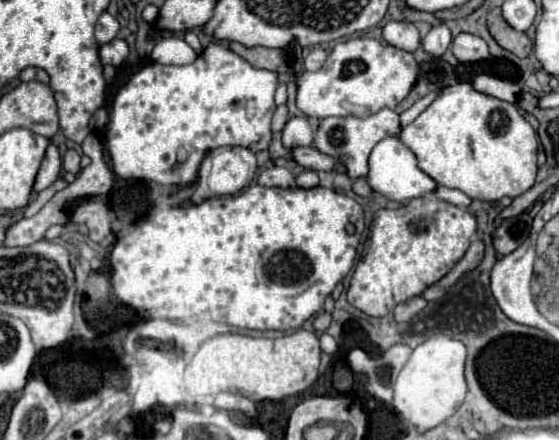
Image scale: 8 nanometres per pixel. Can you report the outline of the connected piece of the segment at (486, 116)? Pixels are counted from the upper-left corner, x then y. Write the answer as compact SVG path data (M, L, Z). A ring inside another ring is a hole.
M458 81L455 86L447 86L443 94L421 112L411 124L407 124L399 140L411 148L419 160L419 168L427 172L437 184L447 188L457 188L465 192L471 200L497 202L503 196L515 198L527 192L537 178L537 134L533 126L523 118L515 104L503 102L493 96L485 96L473 90L471 84Z

